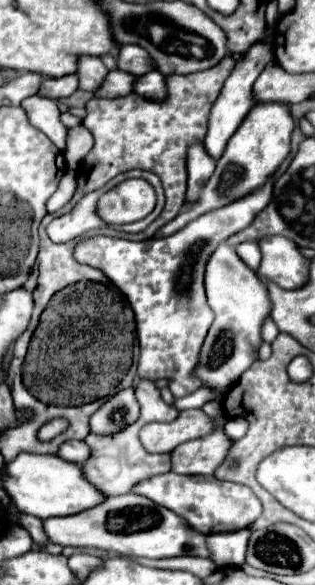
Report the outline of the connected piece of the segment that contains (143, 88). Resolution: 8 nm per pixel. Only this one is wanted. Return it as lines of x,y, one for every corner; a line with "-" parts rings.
150,71
148,75
138,77
134,91
146,99
156,99
156,101
164,101
166,93
168,93
164,75
160,75
160,71

